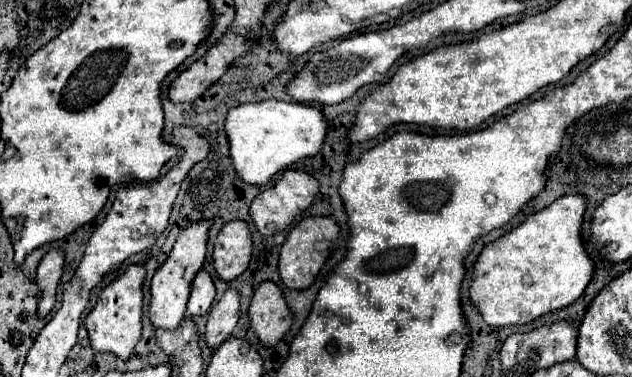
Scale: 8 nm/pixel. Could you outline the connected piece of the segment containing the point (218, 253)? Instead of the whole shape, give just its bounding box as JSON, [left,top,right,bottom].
[214,220,252,282]

